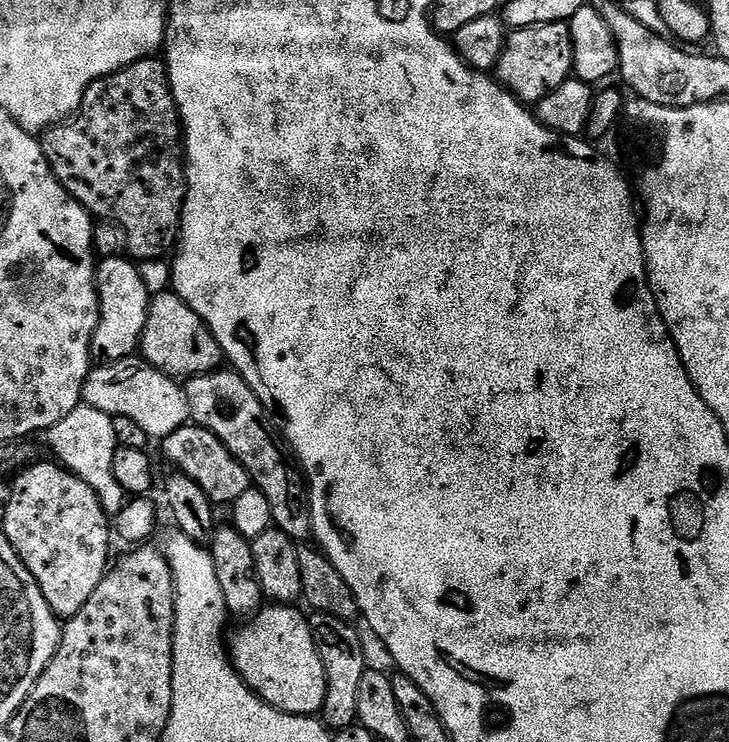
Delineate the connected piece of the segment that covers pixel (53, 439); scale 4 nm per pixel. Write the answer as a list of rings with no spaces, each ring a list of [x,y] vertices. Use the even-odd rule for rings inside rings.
[[[81,403],[62,422],[58,422],[46,433],[48,444],[52,447],[52,452],[57,461],[69,472],[73,472],[100,500],[100,505],[104,507],[105,513],[109,517],[115,518],[122,506],[126,502],[126,493],[122,486],[118,486],[118,478],[114,478],[114,454],[117,450],[117,442],[114,438],[114,422],[102,410],[94,410],[88,404]]]

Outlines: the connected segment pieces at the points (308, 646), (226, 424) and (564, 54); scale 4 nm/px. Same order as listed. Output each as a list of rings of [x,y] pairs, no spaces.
[[[273,603],[261,607],[230,640],[230,663],[236,673],[246,682],[261,700],[265,700],[272,708],[280,712],[288,712],[291,716],[316,716],[326,702],[326,670],[322,666],[322,658],[314,646],[314,638],[310,634],[308,616],[299,612],[299,607]]]
[[[235,370],[224,371],[193,376],[183,385],[191,419],[199,427],[209,428],[226,446],[226,450],[242,462],[249,481],[258,491],[266,494],[266,502],[270,502],[273,525],[292,540],[307,541],[304,539],[312,536],[312,518],[306,507],[305,477],[286,451],[285,441],[273,417],[264,409],[254,390],[250,390],[248,383]]]
[[[567,23],[540,24],[537,28],[517,28],[504,41],[500,61],[494,69],[495,79],[521,104],[535,106],[573,75],[572,34]]]

